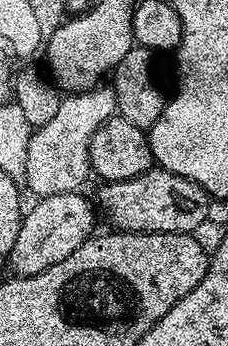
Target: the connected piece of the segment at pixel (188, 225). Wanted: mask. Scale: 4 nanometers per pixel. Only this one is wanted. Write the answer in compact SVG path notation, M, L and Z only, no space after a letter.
M150 168L131 180L106 182L95 197L100 213L109 217L114 231L129 230L133 234L191 234L196 235L197 229L209 218L209 202L211 195L199 184L187 180L187 176L175 176L175 172L167 172L160 168Z

